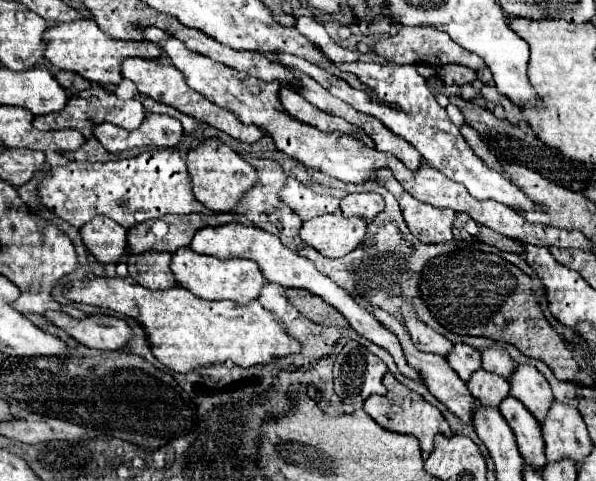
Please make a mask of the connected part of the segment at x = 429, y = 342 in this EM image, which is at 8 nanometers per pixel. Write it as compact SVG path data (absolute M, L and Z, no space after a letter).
M407 302L405 306L401 306L401 314L403 314L403 320L405 320L407 332L411 334L413 344L419 350L433 352L433 354L439 354L439 356L447 356L447 352L453 348L453 344L445 336L439 336L437 330L429 328L425 322L421 322L417 318L411 302Z

